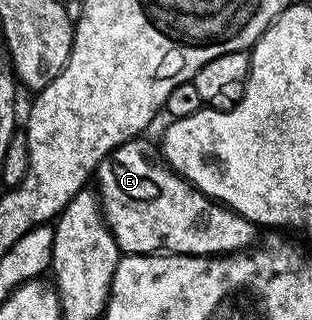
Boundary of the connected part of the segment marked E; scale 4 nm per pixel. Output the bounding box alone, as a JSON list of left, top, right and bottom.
[95,140,259,257]

